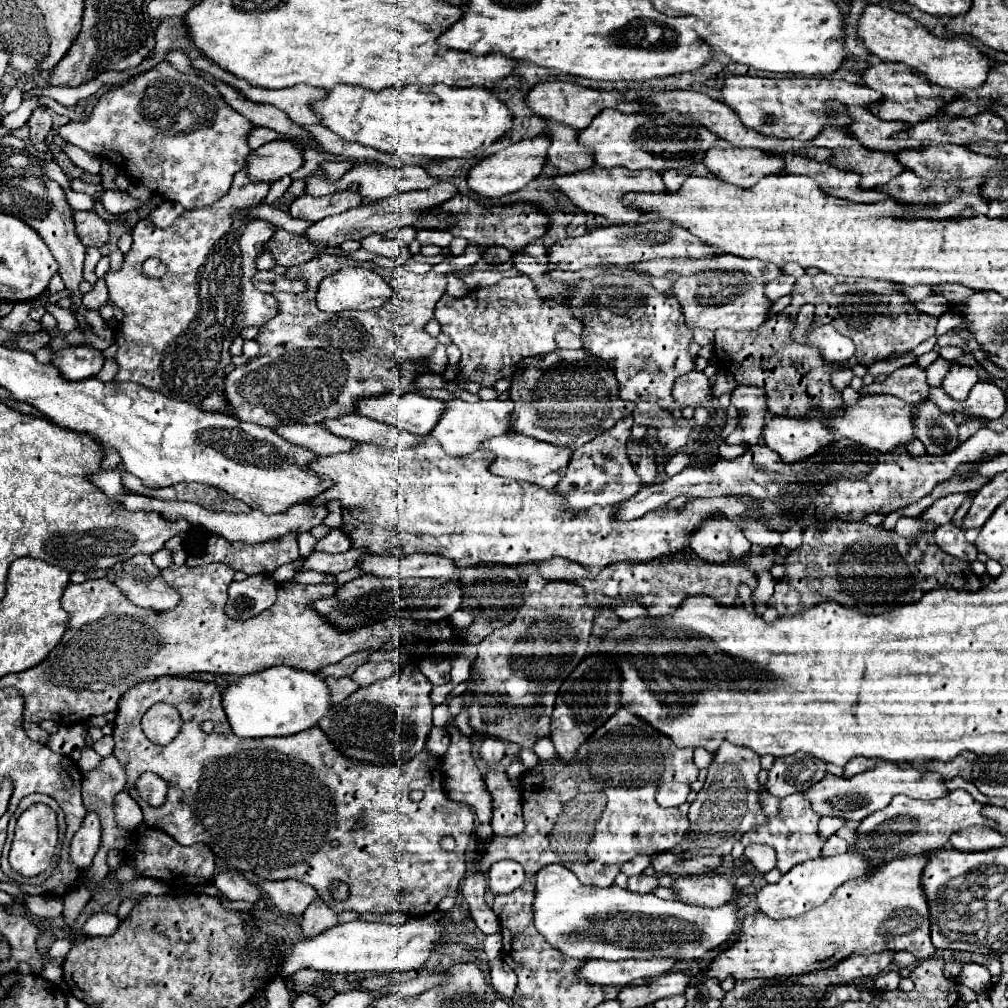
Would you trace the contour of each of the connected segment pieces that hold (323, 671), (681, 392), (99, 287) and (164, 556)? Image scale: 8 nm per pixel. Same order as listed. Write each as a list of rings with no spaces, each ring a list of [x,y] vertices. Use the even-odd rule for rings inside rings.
[[[361,651],[355,653],[351,657],[345,657],[343,661],[335,663],[335,665],[325,665],[319,669],[319,677],[349,677],[357,667],[361,667],[371,651]]]
[[[691,371],[681,375],[673,385],[673,397],[679,405],[685,407],[699,407],[713,399],[711,383],[701,371]]]
[[[97,279],[97,283],[93,285],[93,289],[83,295],[83,305],[85,305],[87,309],[99,309],[99,307],[105,305],[107,301],[109,301],[109,295],[107,295],[105,279]]]
[[[161,549],[161,551],[153,553],[153,565],[155,565],[155,567],[165,569],[165,567],[167,567],[167,565],[171,565],[171,563],[173,563],[173,559],[171,559],[169,549]]]

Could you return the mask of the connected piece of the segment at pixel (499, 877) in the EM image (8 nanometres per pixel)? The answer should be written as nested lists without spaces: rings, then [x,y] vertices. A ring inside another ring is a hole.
[[[499,861],[487,873],[489,890],[495,896],[515,891],[525,881],[525,871],[517,861]]]

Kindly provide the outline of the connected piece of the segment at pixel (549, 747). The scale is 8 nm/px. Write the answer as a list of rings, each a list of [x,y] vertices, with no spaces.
[[[547,737],[539,739],[539,741],[535,743],[533,751],[537,753],[537,757],[539,757],[541,761],[547,761],[547,763],[555,763],[555,761],[559,759],[559,755],[557,755],[557,751],[555,751],[551,739],[547,739]]]

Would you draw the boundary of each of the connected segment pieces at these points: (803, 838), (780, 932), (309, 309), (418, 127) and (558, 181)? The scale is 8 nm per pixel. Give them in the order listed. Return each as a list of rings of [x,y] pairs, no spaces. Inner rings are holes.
[[[763,793],[763,811],[765,815],[769,817],[769,823],[763,825],[763,827],[753,827],[749,833],[743,835],[741,843],[743,845],[749,845],[749,843],[763,843],[763,845],[769,845],[775,849],[777,853],[777,869],[781,873],[787,873],[791,867],[807,861],[807,859],[813,859],[813,857],[819,857],[821,855],[821,849],[825,845],[825,841],[819,837],[819,829],[817,829],[817,823],[821,819],[821,815],[817,815],[813,809],[811,809],[811,803],[805,799],[803,793],[793,793],[793,795],[787,795],[787,797],[773,797],[771,793]]]
[[[913,855],[913,857],[903,857],[903,859],[891,859],[887,861],[883,867],[879,867],[877,871],[871,873],[871,877],[867,879],[853,879],[853,881],[847,881],[843,883],[841,887],[837,887],[835,893],[831,893],[829,901],[825,901],[823,905],[811,909],[809,913],[801,915],[801,917],[793,917],[793,919],[781,919],[781,921],[773,921],[769,919],[765,913],[755,913],[751,917],[745,917],[743,923],[741,923],[741,929],[739,929],[739,939],[727,947],[723,953],[717,955],[717,961],[713,959],[709,965],[707,965],[707,977],[715,977],[719,981],[727,979],[727,977],[733,977],[733,979],[755,979],[755,977],[789,977],[789,975],[805,975],[805,973],[811,973],[811,971],[819,971],[819,969],[831,969],[835,967],[839,961],[847,959],[849,955],[853,953],[859,953],[859,955],[871,955],[871,953],[881,953],[881,951],[911,951],[919,961],[923,959],[929,959],[935,955],[935,947],[931,943],[931,935],[929,935],[929,911],[927,911],[927,903],[923,899],[923,889],[919,887],[919,879],[921,879],[921,871],[923,871],[923,863],[925,863],[925,855]]]
[[[321,253],[303,265],[289,267],[285,277],[301,279],[309,287],[299,295],[273,293],[279,301],[279,311],[255,337],[259,355],[235,367],[225,377],[223,391],[237,419],[263,427],[293,423],[313,425],[355,413],[359,399],[385,393],[403,395],[417,389],[415,377],[425,373],[427,359],[435,353],[437,345],[437,339],[425,333],[425,325],[433,319],[435,303],[445,293],[445,275],[435,271],[417,275],[403,267],[381,269],[373,263]],[[347,265],[363,267],[383,277],[393,289],[391,299],[371,311],[319,311],[315,305],[319,283]]]
[[[337,85],[329,91],[329,95],[317,103],[313,103],[313,111],[321,115],[321,123],[329,127],[333,133],[343,137],[345,141],[357,141],[365,147],[373,147],[383,153],[391,153],[397,157],[417,155],[431,159],[473,159],[485,153],[485,149],[507,135],[513,127],[511,111],[499,101],[491,89],[485,87],[467,87],[457,89],[449,85],[407,85],[403,89],[383,89],[369,91],[359,85]]]
[[[593,167],[591,171],[579,171],[579,173],[571,173],[571,175],[557,175],[553,179],[553,183],[579,209],[583,209],[585,213],[601,215],[609,223],[637,223],[639,221],[641,211],[635,209],[633,205],[625,205],[623,203],[623,195],[625,193],[667,193],[667,189],[665,189],[665,185],[661,181],[661,175],[651,171],[651,169],[627,171],[623,167],[617,167],[617,169]]]

